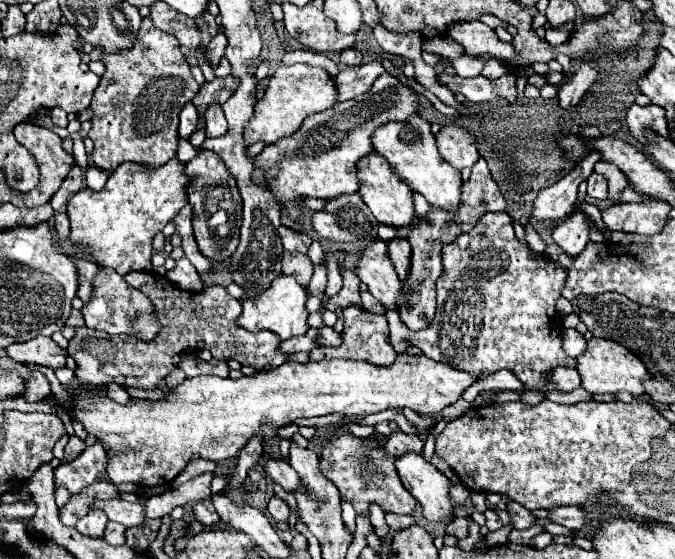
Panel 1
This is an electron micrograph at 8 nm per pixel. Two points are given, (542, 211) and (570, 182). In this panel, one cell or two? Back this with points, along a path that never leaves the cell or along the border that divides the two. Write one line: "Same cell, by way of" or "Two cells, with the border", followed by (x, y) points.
Same cell, by way of (550, 191)

